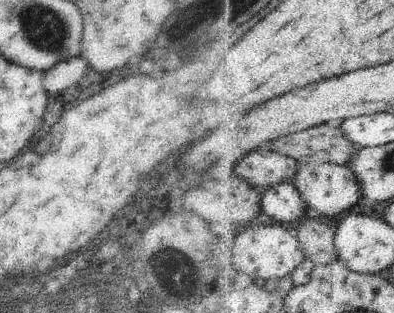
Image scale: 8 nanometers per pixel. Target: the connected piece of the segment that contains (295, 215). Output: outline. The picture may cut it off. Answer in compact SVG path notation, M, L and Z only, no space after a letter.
M282 183L264 191L263 202L265 219L272 218L278 223L298 222L306 217L307 202L304 200L302 191L294 183Z

